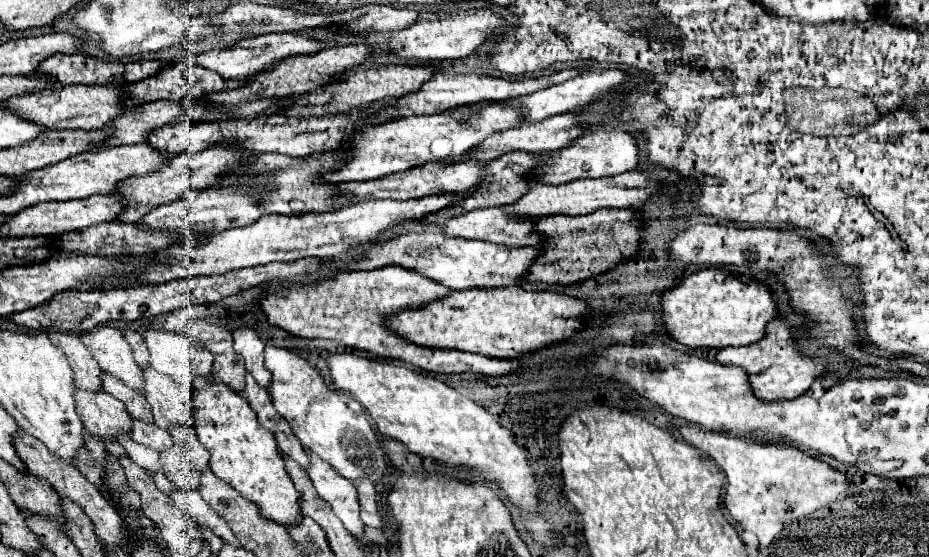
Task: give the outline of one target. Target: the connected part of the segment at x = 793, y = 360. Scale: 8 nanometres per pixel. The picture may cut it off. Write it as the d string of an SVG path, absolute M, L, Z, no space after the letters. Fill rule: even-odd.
M786 319L770 323L768 335L764 335L764 339L760 339L752 345L746 345L746 347L726 347L718 353L716 359L720 363L742 365L748 371L752 391L756 391L756 395L760 395L762 399L768 399L768 401L794 399L798 395L804 395L808 391L808 387L828 371L828 365L820 357L802 353L798 349L798 341L792 337L792 331L790 331L790 325L786 323Z

